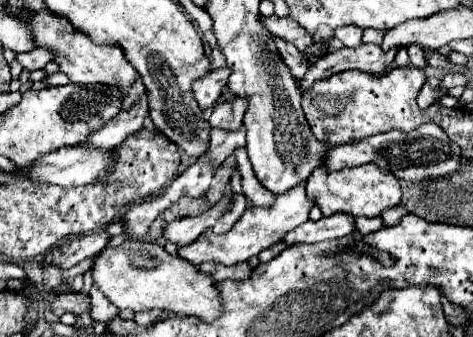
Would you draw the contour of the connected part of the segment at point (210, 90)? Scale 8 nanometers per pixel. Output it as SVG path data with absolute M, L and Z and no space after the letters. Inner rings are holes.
M222 67L222 69L214 69L210 71L206 77L198 79L192 87L194 95L196 95L196 101L200 105L200 109L208 109L212 107L212 103L220 97L220 91L222 87L226 85L228 81L228 69Z

